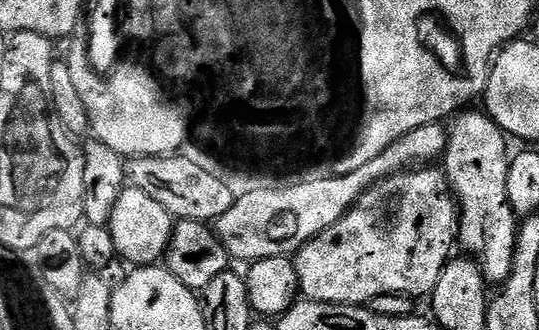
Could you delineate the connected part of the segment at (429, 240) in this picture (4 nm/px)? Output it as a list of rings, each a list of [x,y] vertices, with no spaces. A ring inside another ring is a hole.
[[[419,166],[414,170],[404,170],[393,176],[386,176],[378,180],[372,188],[367,189],[358,202],[348,208],[347,213],[340,218],[336,224],[329,226],[325,231],[315,236],[302,248],[294,253],[293,261],[299,279],[299,291],[306,299],[317,302],[329,302],[330,304],[357,304],[360,306],[370,305],[373,298],[382,296],[409,296],[412,298],[430,297],[431,291],[437,286],[437,278],[441,278],[443,268],[447,261],[452,259],[451,247],[456,247],[459,234],[459,205],[455,199],[455,193],[449,190],[447,174],[439,166]]]

